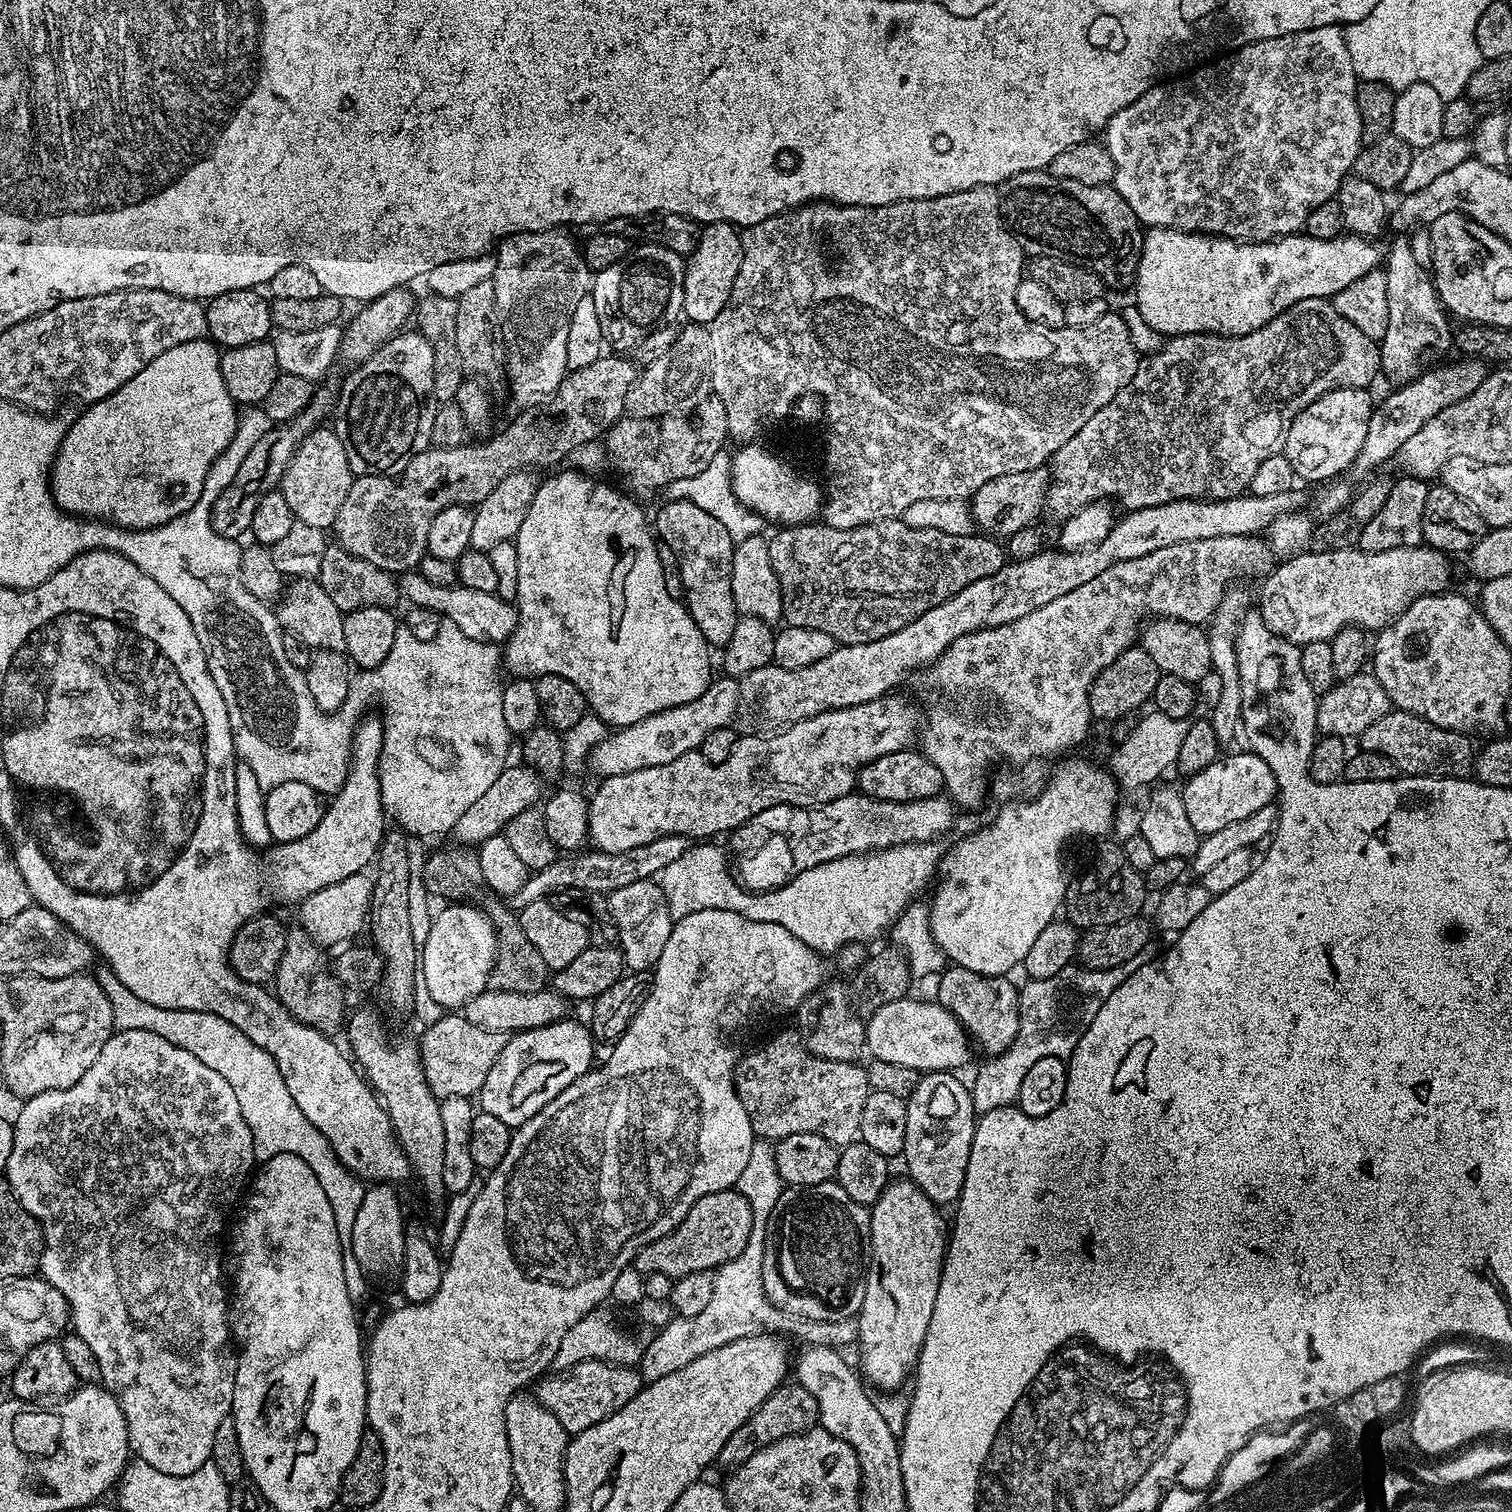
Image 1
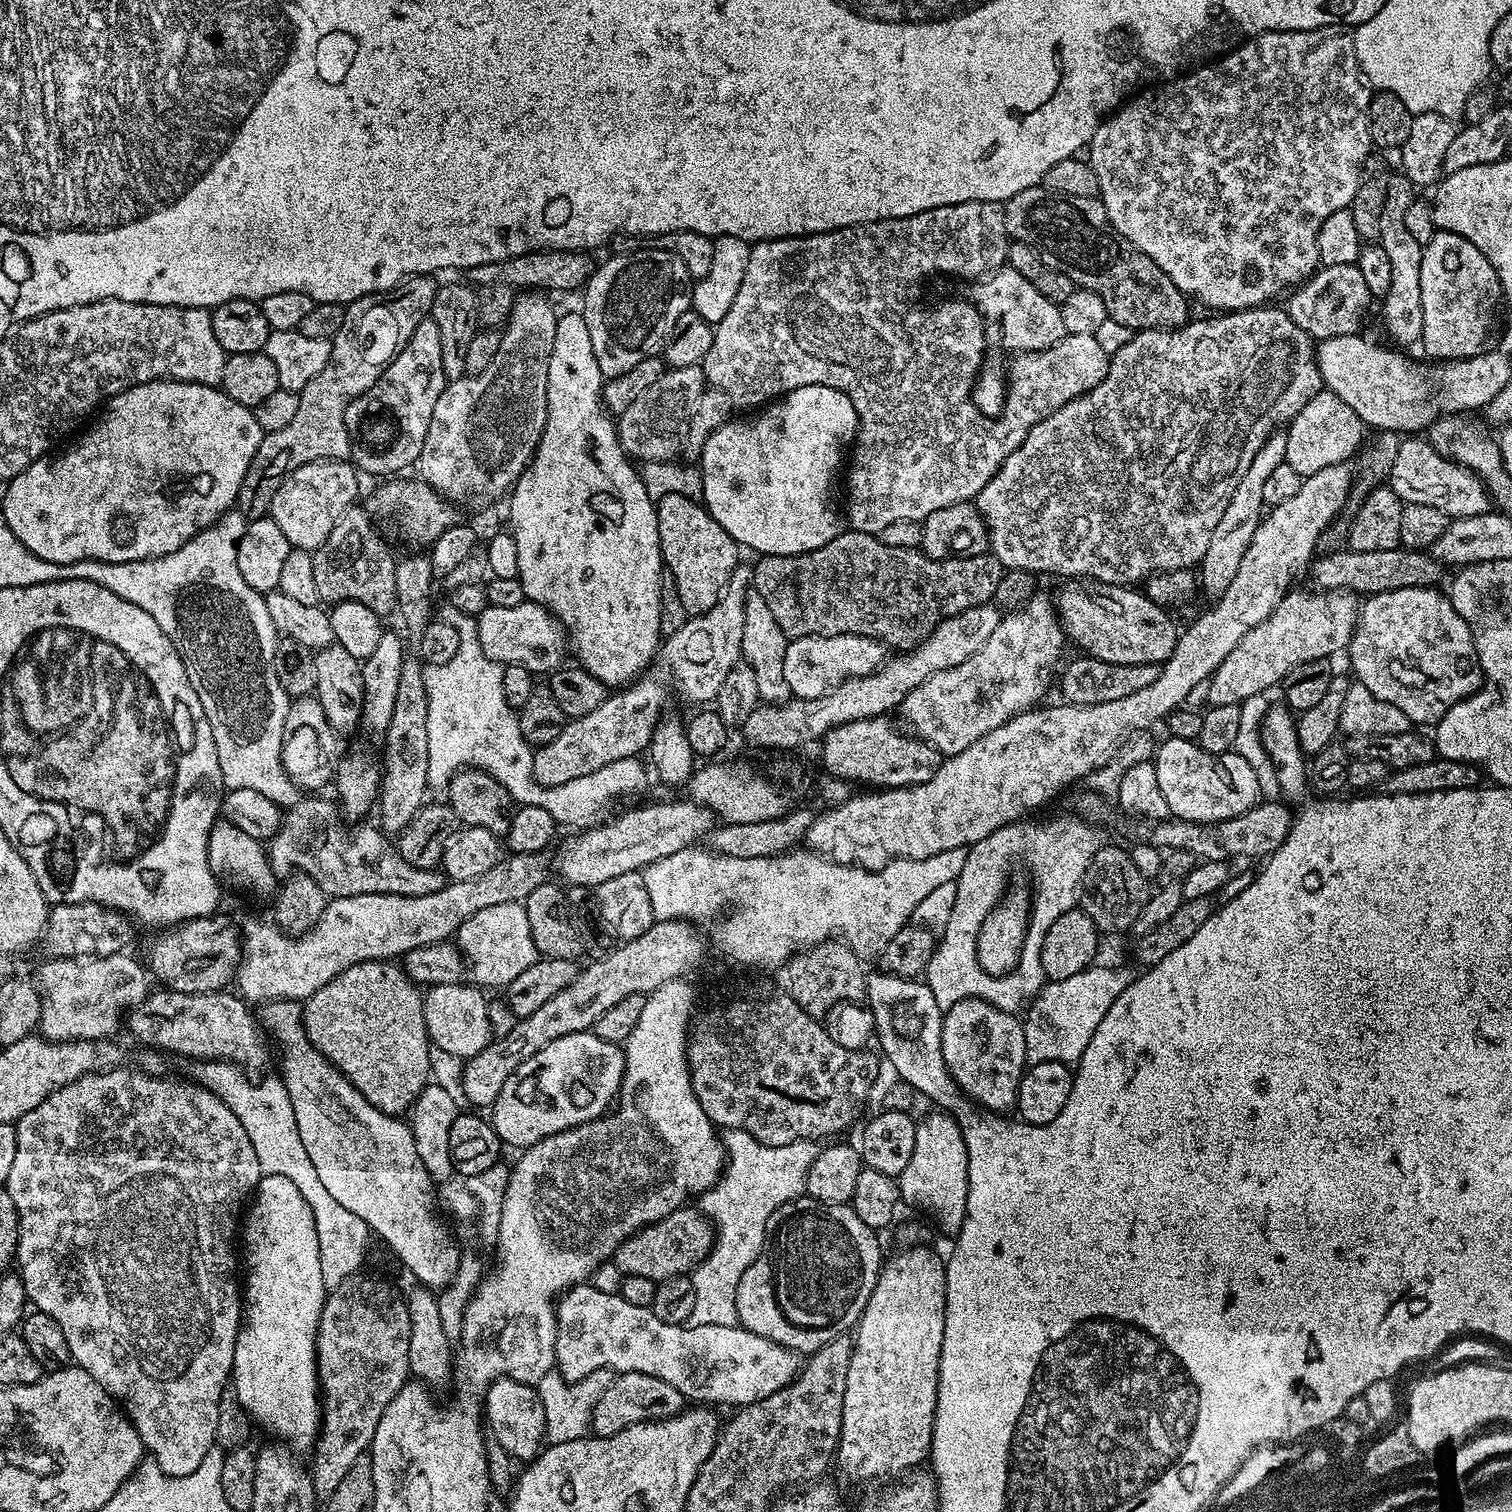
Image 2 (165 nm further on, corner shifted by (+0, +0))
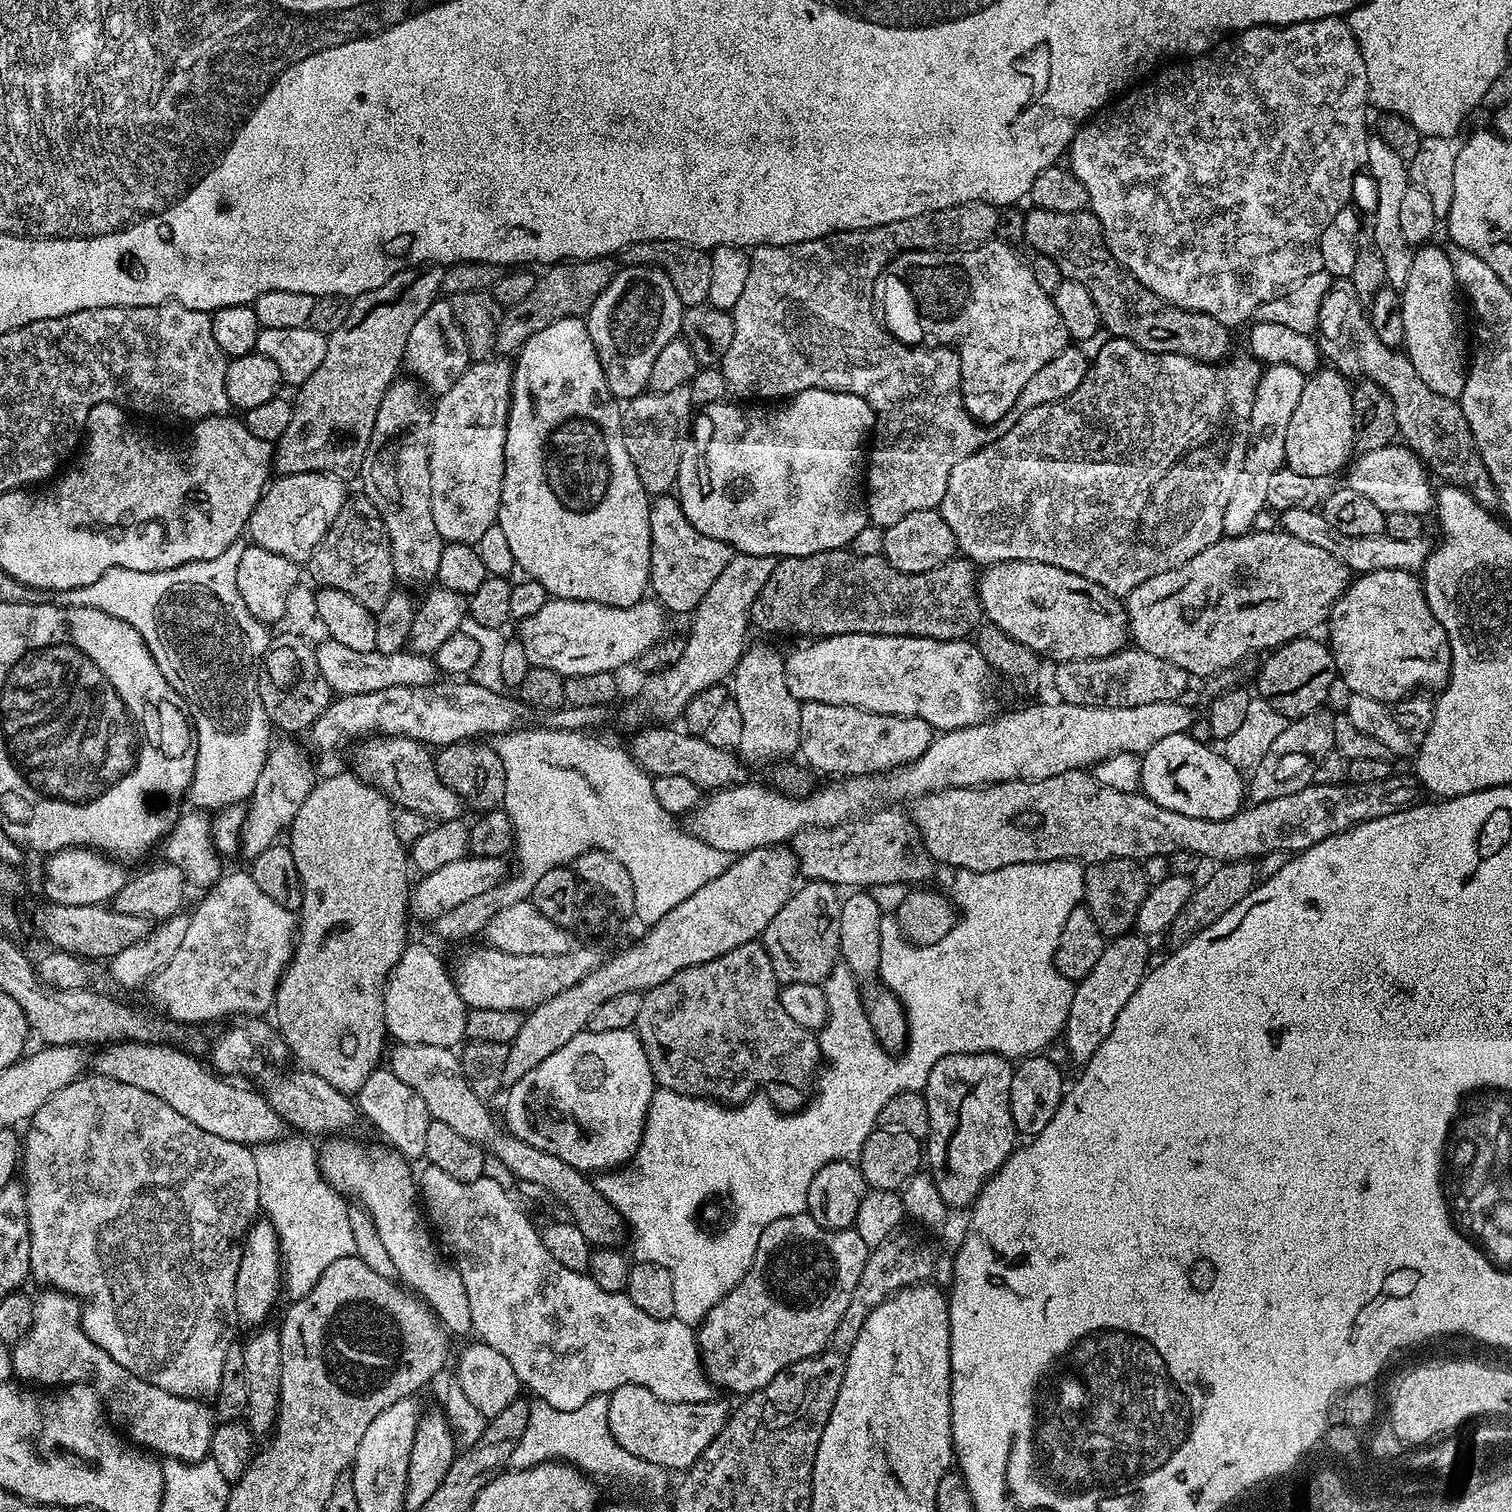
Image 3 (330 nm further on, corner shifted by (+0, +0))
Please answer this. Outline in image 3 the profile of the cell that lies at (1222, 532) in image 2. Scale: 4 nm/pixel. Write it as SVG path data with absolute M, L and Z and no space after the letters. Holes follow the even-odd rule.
M1269 364L1261 371L1254 394L1254 406L1250 410L1248 445L1242 458L1242 470L1238 470L1238 479L1234 491L1230 493L1226 515L1222 518L1224 536L1245 536L1257 527L1256 519L1259 518L1260 511L1265 511L1266 508L1270 478L1278 469L1285 467L1286 429L1302 399L1305 379L1305 373L1285 364Z

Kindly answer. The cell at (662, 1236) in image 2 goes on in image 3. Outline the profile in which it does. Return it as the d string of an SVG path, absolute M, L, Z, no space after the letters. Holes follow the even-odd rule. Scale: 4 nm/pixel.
M397 1043L395 1047L396 1049L393 1052L391 1049L390 1052L390 1060L392 1056L390 1071L398 1078L402 1078L402 1082L406 1082L410 1090L420 1095L422 1102L426 1102L426 1110L433 1120L446 1122L446 1126L450 1126L457 1134L462 1134L462 1138L470 1138L470 1142L479 1144L487 1155L498 1158L517 1181L525 1180L526 1183L557 1196L568 1207L567 1215L576 1223L578 1230L582 1230L589 1244L616 1246L621 1243L619 1240L623 1236L625 1239L624 1219L620 1217L612 1203L596 1191L593 1181L585 1173L562 1162L562 1158L554 1154L546 1154L546 1150L538 1150L538 1146L522 1142L522 1138L513 1136L511 1132L501 1127L498 1120L496 1125L496 1120L488 1109L489 1105L479 1100L474 1090L470 1090L470 1082L466 1082L460 1057L453 1049L402 1043Z

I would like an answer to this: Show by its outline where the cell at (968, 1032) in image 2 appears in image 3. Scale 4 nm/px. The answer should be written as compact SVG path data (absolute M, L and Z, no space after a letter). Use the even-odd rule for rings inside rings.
M993 1052L950 1054L946 1058L938 1058L938 1062L934 1062L934 1070L930 1070L930 1078L926 1078L922 1093L926 1110L930 1110L930 1130L926 1137L926 1168L938 1186L938 1194L942 1194L942 1202L947 1204L949 1209L971 1209L988 1179L1004 1165L1006 1158L1012 1155L1017 1147L1018 1133L1014 1118L1010 1114L1013 1067L1013 1061L1007 1056L999 1056Z

